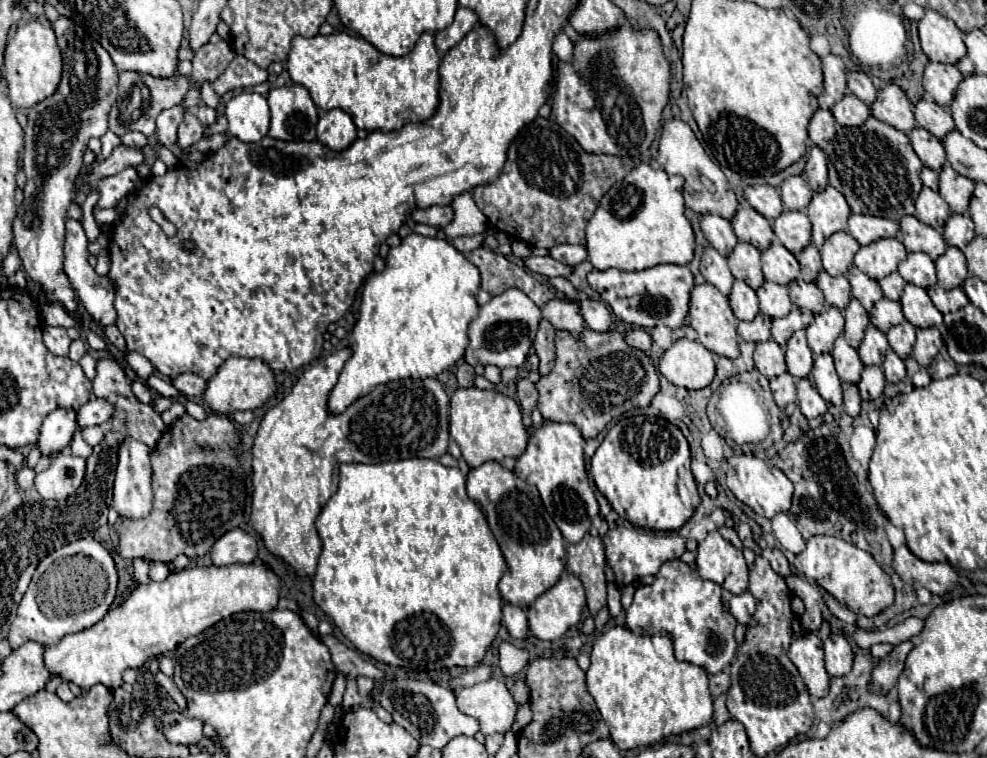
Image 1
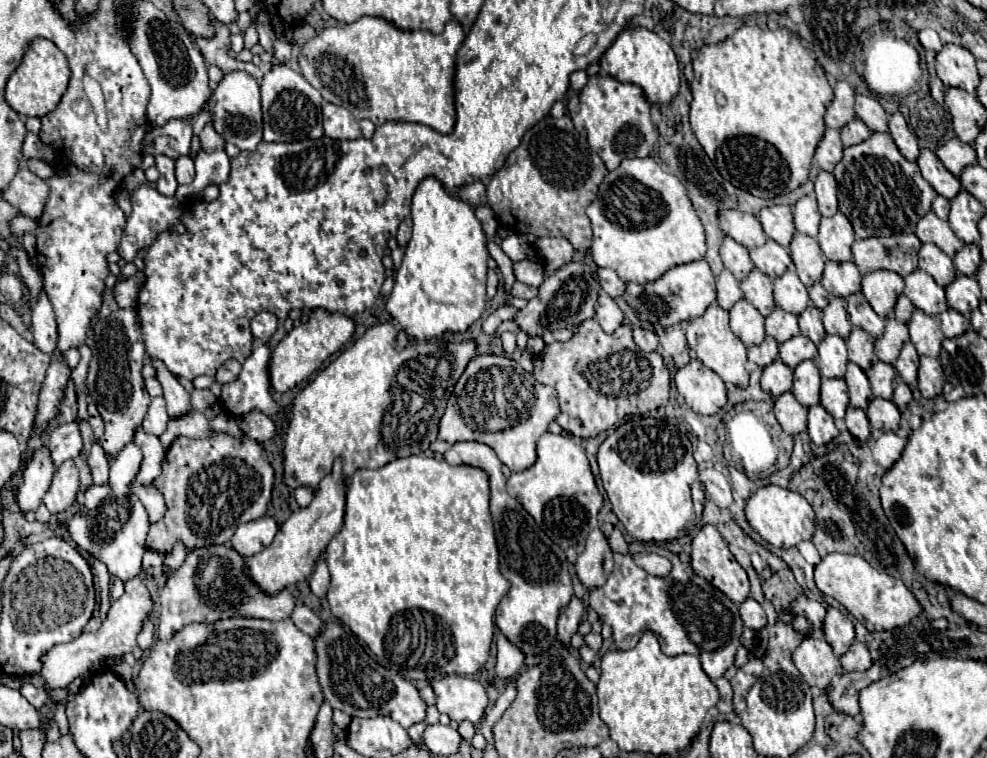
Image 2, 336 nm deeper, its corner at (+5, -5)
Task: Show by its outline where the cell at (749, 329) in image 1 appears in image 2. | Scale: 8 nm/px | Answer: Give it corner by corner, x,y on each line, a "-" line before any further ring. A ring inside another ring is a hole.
766,336
762,344
748,348
748,360
758,366
766,366
776,358
778,358
778,342
772,336

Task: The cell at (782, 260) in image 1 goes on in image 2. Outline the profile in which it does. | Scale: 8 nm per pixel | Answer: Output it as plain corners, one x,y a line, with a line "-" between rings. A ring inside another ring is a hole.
788,266
786,272
774,280
774,300
790,314
800,314
800,310
810,304
806,286
800,282
794,266

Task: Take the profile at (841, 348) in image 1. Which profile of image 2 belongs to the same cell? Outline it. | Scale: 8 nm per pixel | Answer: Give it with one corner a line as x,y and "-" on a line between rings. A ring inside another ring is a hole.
848,362
848,370
844,376
846,384
848,384
848,394
850,394
850,404
856,408
866,410
868,402
872,400
872,392
870,392
870,384
868,378
864,374
862,368
858,368
856,364

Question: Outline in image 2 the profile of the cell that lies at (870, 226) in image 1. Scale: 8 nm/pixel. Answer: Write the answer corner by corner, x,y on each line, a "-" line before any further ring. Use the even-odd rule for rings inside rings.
902,234
890,238
864,238
852,244
852,260
862,274
872,270
892,270
900,276
918,268
918,250
922,242
916,234

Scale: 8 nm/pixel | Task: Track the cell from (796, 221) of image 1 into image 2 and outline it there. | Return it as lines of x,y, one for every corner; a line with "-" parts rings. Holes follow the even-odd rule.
796,232
788,250
804,286
812,286
812,282
818,282
822,278
824,254
812,236

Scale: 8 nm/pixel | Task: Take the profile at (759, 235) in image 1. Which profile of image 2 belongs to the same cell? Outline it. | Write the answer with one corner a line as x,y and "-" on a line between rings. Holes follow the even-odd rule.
766,240
764,246
752,248
750,258
752,258
754,266
760,272
768,274
770,278
778,278
792,264
788,250
780,244
776,244
774,240

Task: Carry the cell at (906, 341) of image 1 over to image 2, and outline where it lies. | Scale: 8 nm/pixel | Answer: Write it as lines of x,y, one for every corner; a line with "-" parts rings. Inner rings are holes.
904,342
898,360
894,362
896,372
900,374
900,378
908,384
914,386
916,384
916,370
918,370
918,354
916,348
912,346
912,342

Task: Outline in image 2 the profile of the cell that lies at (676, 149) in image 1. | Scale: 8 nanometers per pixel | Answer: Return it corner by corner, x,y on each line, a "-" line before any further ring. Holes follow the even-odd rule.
722,210
718,212
718,226
720,230
734,238
738,244
746,248
756,248
766,242
766,234
756,216
744,214
740,210

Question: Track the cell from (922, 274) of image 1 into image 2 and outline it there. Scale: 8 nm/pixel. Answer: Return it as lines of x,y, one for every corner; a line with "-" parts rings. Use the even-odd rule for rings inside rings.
914,270
912,274
908,274
904,278
906,288
904,294
910,298
910,302
924,310
930,316
940,314
940,310
946,310
946,298
944,298
944,288
938,286
934,282
934,278
930,274
926,274
924,270

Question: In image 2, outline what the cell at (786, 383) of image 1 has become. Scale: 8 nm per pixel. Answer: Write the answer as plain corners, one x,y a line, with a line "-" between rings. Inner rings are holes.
784,392
774,400
774,414
786,434
794,436
806,430
808,410
792,396
792,392

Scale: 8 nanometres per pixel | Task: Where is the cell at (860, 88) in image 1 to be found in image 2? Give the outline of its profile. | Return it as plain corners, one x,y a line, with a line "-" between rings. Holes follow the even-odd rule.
856,96
856,116
874,132
888,130
888,114
884,112
882,104
872,96

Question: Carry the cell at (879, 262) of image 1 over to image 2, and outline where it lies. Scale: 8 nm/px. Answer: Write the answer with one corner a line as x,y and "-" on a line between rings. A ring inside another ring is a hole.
874,270
862,276
862,294
880,316
888,316
896,298
904,290
904,280
892,270

